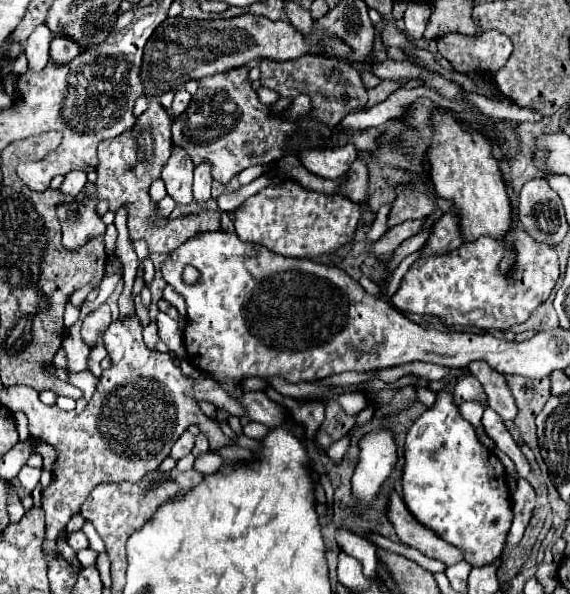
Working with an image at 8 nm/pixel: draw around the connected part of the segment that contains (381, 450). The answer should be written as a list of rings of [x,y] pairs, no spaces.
[[[386,429],[360,441],[360,461],[352,477],[352,491],[362,503],[372,503],[396,465],[394,435]]]

